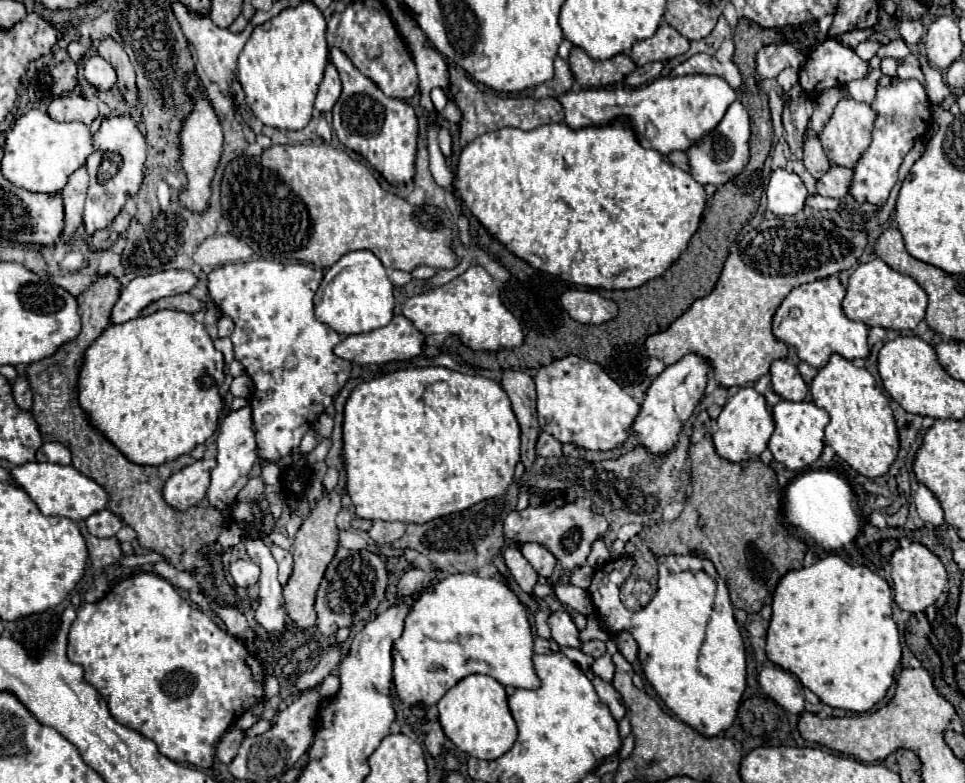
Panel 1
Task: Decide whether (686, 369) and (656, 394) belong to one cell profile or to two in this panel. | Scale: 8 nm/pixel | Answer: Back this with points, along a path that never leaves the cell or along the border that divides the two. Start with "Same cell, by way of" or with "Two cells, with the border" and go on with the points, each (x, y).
Same cell, by way of (667, 382)

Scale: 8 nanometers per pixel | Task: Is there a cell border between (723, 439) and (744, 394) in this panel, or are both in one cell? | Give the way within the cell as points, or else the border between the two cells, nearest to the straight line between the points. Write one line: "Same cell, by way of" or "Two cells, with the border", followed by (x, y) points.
Same cell, by way of (732, 437), (738, 403)

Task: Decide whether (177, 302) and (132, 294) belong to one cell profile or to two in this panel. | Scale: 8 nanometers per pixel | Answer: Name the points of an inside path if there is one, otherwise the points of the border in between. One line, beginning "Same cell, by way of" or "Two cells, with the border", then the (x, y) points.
Two cells, with the border (141, 315), (142, 310), (146, 308), (146, 306), (149, 306), (152, 302), (155, 302), (160, 298), (176, 296), (176, 294), (183, 294), (189, 292)

